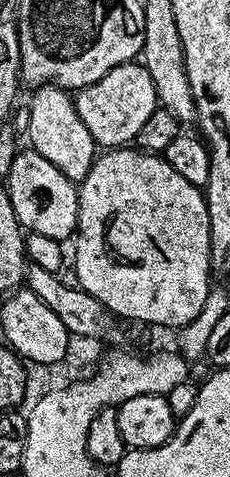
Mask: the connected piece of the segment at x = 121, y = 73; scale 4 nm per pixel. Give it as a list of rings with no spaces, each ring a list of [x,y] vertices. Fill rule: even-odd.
[[[139,62],[109,70],[105,78],[97,78],[97,82],[78,89],[73,99],[77,114],[81,114],[81,122],[89,126],[89,134],[93,134],[96,145],[103,150],[130,145],[157,107],[153,78],[149,78],[149,70]]]

